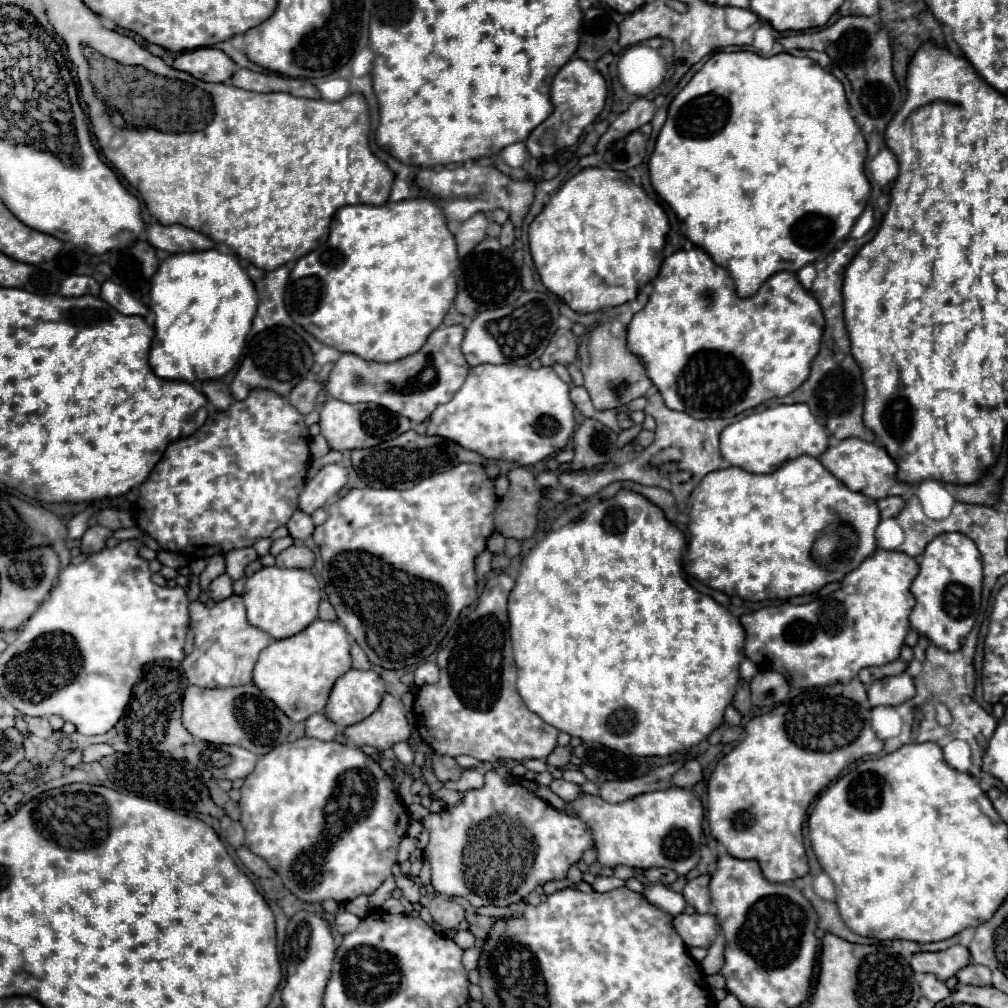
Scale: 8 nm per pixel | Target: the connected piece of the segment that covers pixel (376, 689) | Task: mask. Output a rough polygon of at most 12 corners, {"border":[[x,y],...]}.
{"border":[[351,668],[323,714],[347,728],[379,708],[379,674]]}

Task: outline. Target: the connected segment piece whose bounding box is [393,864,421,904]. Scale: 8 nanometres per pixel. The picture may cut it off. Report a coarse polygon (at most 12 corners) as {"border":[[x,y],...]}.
{"border":[[393,866],[397,888],[411,904],[421,898],[419,884]]}

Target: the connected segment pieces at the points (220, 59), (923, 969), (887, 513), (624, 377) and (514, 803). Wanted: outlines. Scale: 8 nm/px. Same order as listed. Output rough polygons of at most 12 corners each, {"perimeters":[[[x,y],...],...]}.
{"perimeters":[[[217,48],[183,52],[173,68],[231,82],[235,62]],[[955,944],[943,952],[919,952],[909,960],[919,974],[941,982],[971,964],[969,950]],[[901,496],[877,500],[881,518],[893,518],[905,506]],[[647,304],[605,310],[589,334],[583,386],[597,410],[619,410],[653,386],[625,344]],[[517,776],[429,814],[431,884],[475,908],[567,878],[595,846]]]}

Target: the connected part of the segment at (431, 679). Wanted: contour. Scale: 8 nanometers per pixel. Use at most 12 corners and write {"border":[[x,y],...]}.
{"border":[[425,662],[415,670],[415,684],[435,684],[439,668]]}

